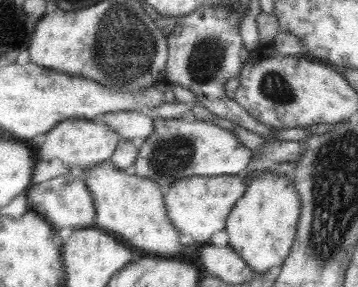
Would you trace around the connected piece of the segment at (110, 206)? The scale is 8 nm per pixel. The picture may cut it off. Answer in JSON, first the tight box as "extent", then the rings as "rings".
{"extent":[78,164,184,258],"rings":[[[100,164],[78,173],[84,177],[94,202],[96,229],[111,234],[120,242],[146,254],[180,258],[178,254],[184,250],[184,245],[180,243],[181,234],[168,218],[163,193],[154,180],[129,176],[112,164],[108,166]]]}

